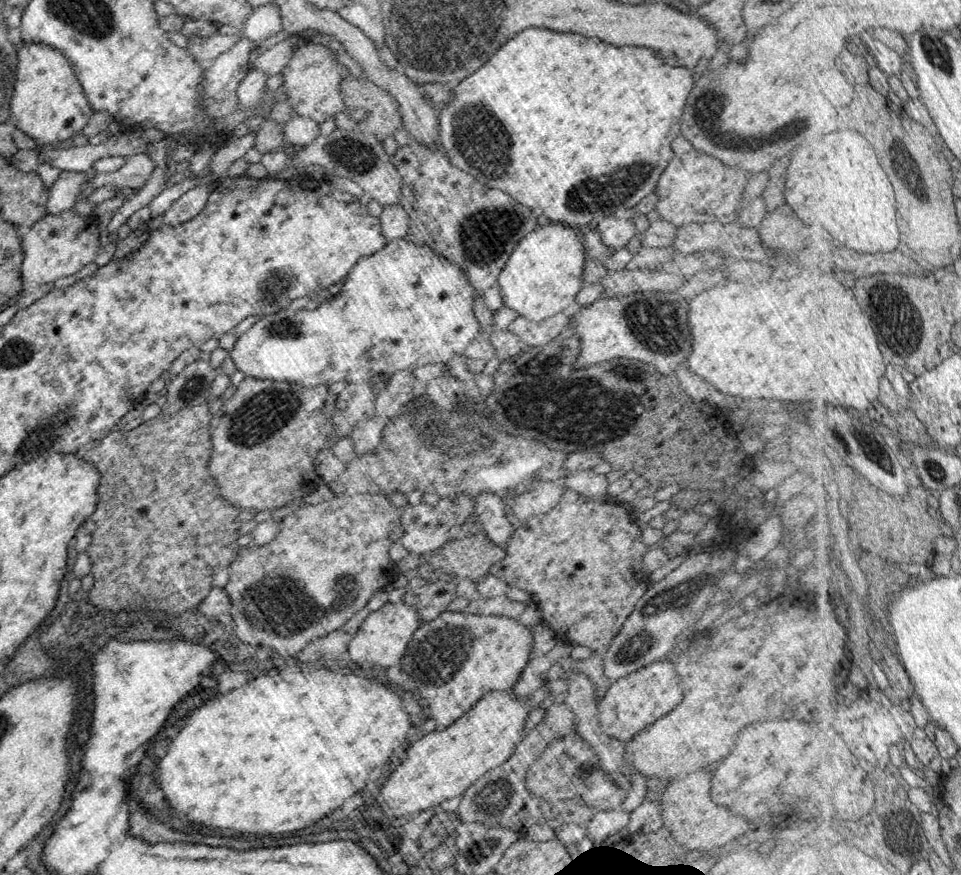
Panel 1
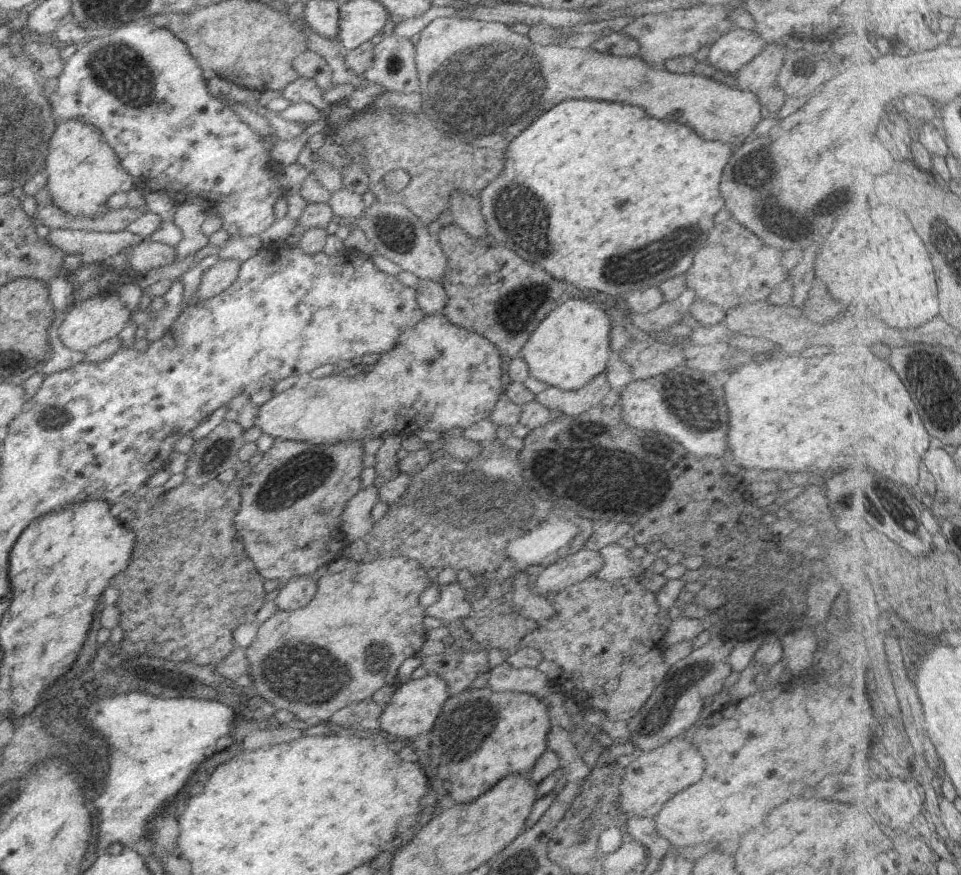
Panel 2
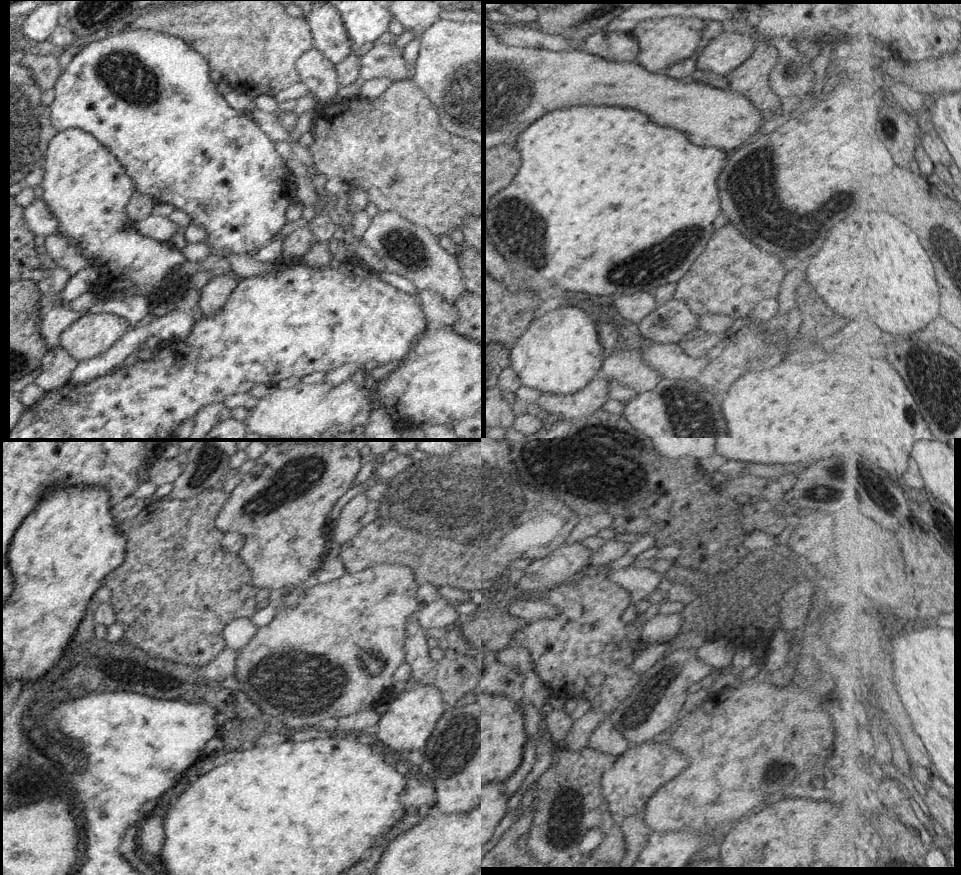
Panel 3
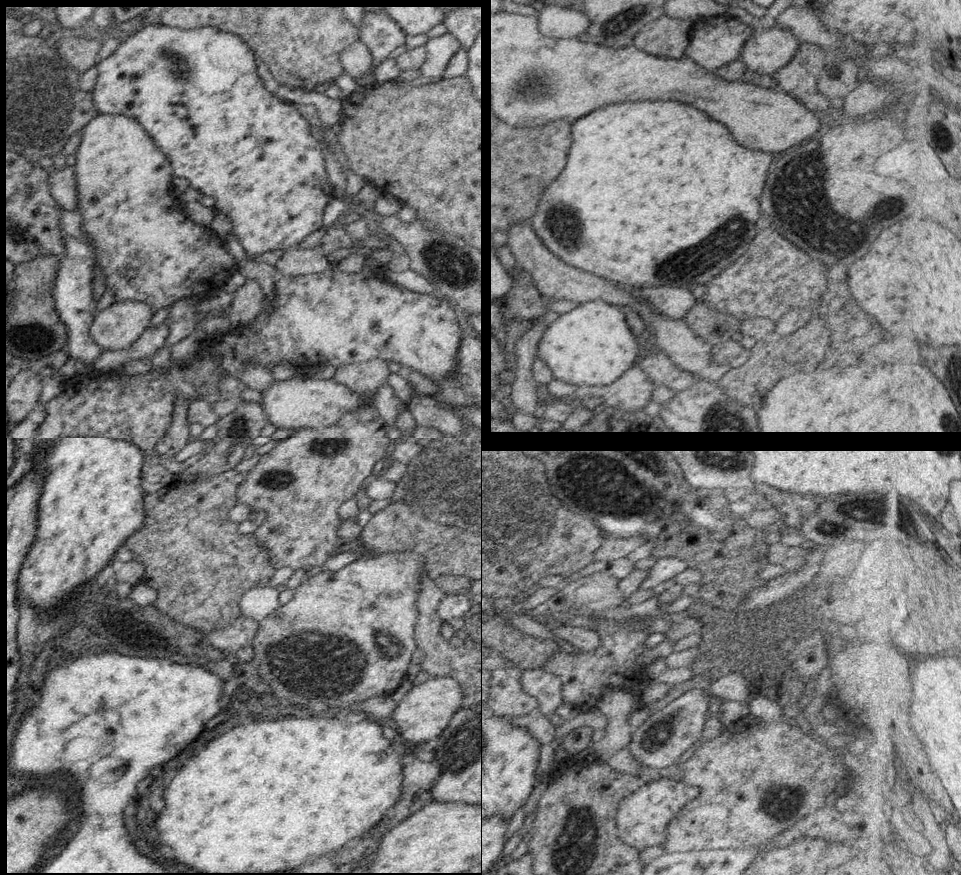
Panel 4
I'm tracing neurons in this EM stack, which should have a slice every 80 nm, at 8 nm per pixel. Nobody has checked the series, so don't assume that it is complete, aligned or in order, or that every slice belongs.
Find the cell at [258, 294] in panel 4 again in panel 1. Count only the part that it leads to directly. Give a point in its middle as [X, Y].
[190, 205]

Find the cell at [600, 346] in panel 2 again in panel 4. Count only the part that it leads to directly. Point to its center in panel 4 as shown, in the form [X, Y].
[591, 345]

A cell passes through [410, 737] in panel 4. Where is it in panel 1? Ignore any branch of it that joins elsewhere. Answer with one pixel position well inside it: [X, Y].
[382, 639]

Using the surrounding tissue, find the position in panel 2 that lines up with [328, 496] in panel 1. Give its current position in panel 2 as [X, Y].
[367, 560]

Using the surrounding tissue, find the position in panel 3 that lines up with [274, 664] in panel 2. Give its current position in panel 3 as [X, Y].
[277, 668]

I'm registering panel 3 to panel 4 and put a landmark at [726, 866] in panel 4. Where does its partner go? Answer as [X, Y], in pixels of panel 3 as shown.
[705, 838]

